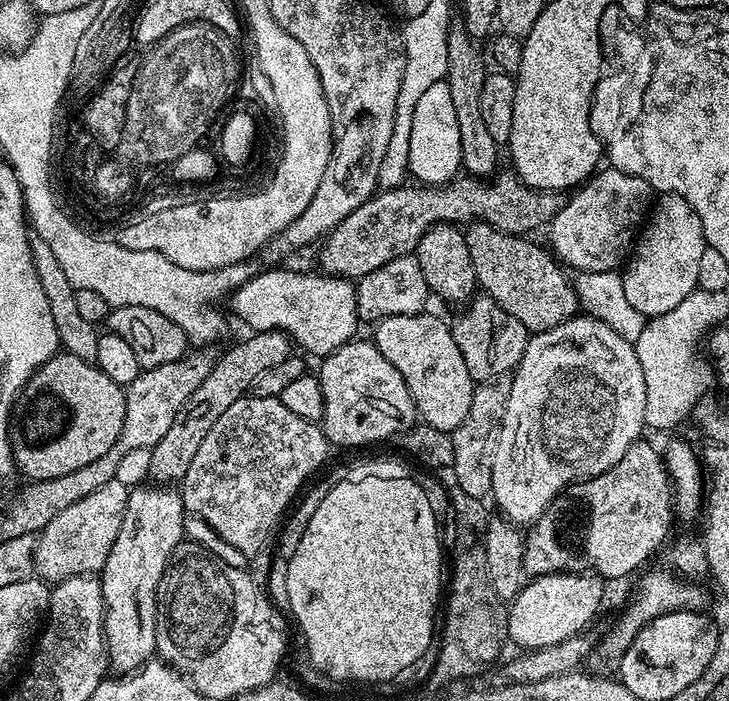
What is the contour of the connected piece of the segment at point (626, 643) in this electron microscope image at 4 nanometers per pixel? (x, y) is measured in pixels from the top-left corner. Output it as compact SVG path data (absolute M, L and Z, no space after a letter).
M667 567L664 568L656 568L653 572L645 571L643 573L645 576L637 582L636 593L633 594L632 601L621 610L620 617L612 624L612 629L601 640L598 640L590 660L596 664L619 665L626 650L630 650L630 642L634 642L634 638L638 638L638 634L651 620L658 618L661 614L682 611L699 612L705 607L703 604L707 602L708 596L700 589L699 583L693 582Z

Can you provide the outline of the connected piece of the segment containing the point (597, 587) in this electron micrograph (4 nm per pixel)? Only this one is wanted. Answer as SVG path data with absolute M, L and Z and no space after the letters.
M555 572L529 579L520 593L507 605L508 630L507 639L513 640L520 650L535 650L554 646L571 636L579 636L584 628L596 616L600 603L604 600L605 581L595 574L581 572Z

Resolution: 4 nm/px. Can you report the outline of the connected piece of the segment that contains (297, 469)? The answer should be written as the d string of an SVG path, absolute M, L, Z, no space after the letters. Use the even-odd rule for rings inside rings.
M249 394L238 398L238 402L210 426L210 434L202 438L202 446L198 446L198 454L194 454L178 491L191 515L204 520L223 540L230 542L230 546L255 554L268 539L273 539L282 517L297 499L296 491L305 487L304 479L323 462L328 451L330 445L319 423L286 410L277 397L258 398Z

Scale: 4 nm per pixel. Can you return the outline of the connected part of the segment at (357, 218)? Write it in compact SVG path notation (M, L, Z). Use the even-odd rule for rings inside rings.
M497 171L490 182L473 178L467 174L439 186L401 186L377 191L371 200L367 200L358 210L351 212L343 222L332 229L326 236L328 245L320 252L319 267L329 276L343 276L345 280L358 282L366 274L386 266L399 256L410 256L415 253L422 234L431 230L433 224L467 225L469 222L493 224L498 230L513 234L532 234L535 228L549 223L558 211L558 196L554 192L540 192L536 188L526 186L515 171Z

